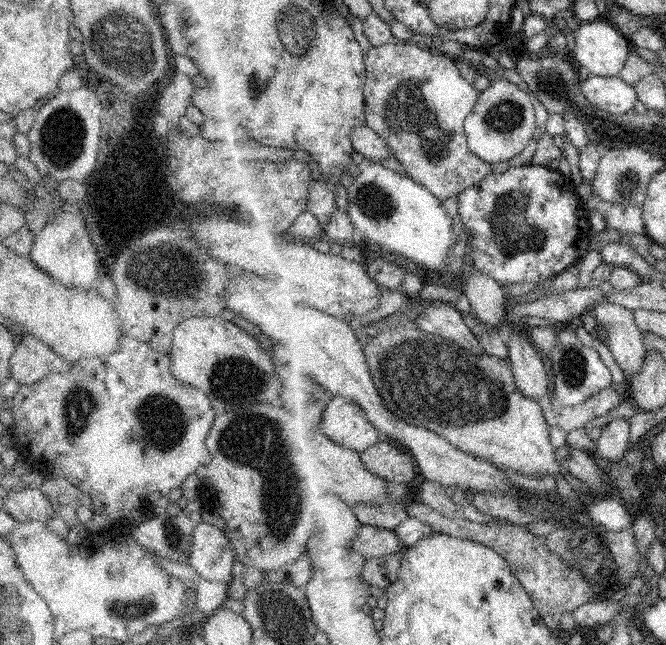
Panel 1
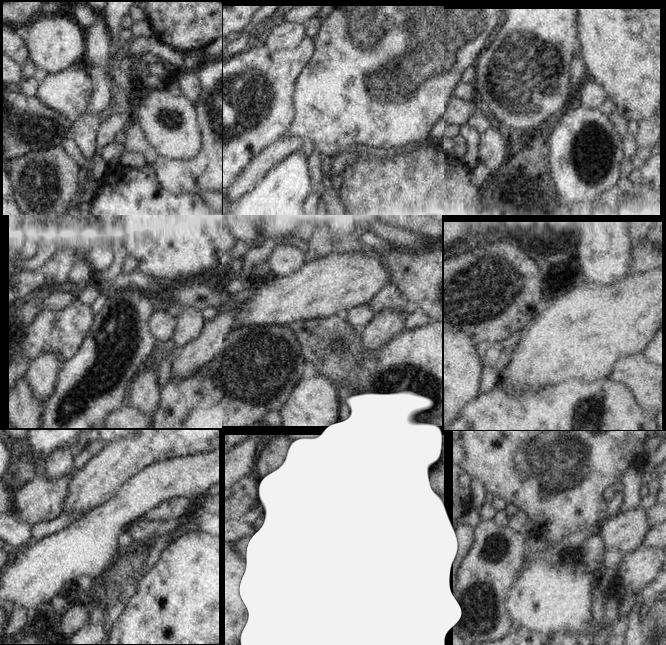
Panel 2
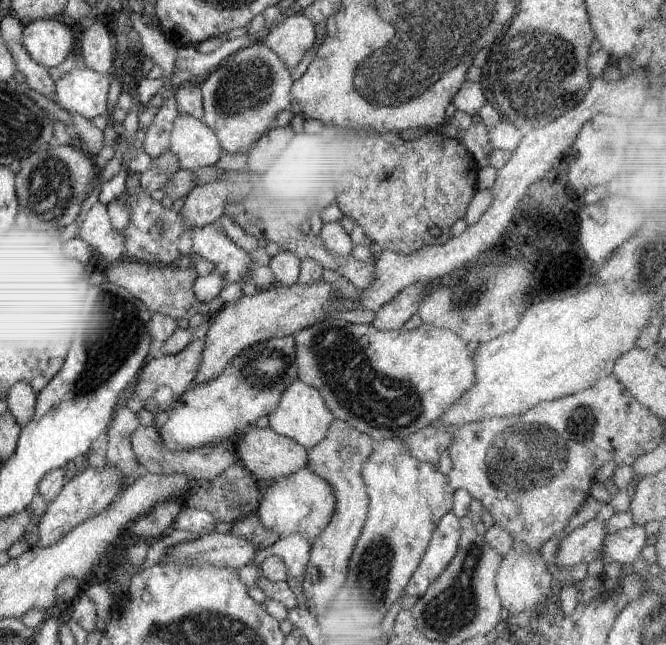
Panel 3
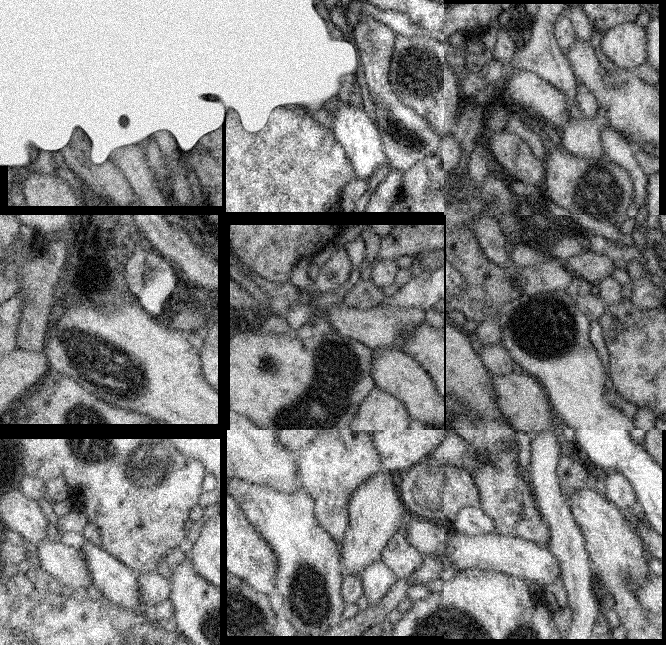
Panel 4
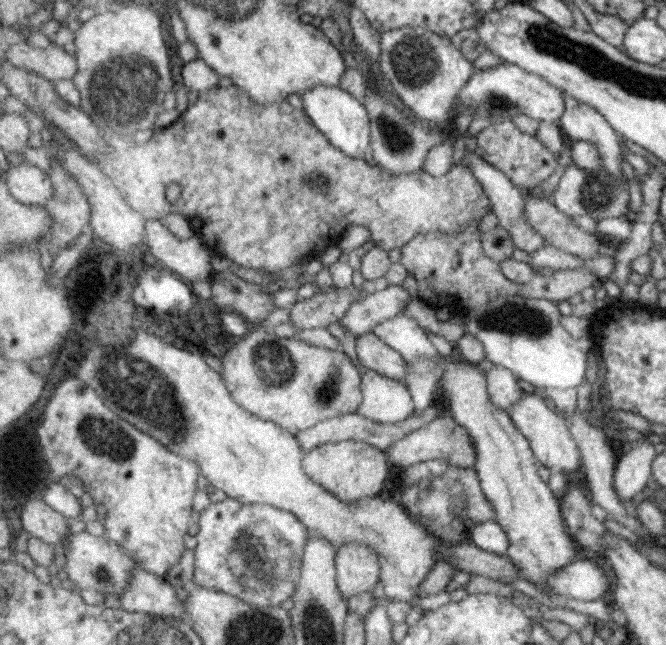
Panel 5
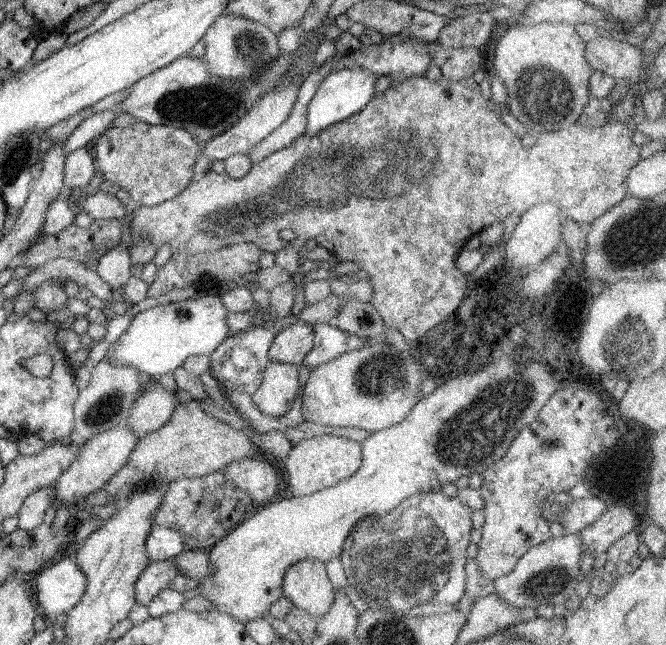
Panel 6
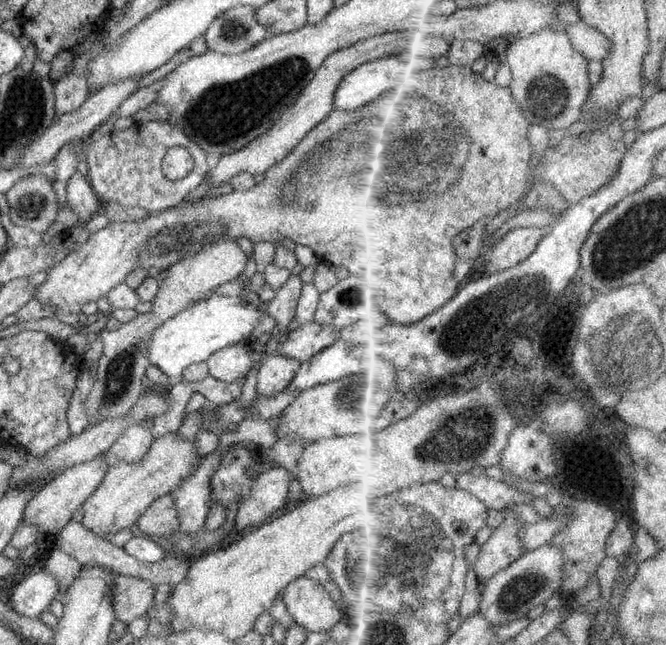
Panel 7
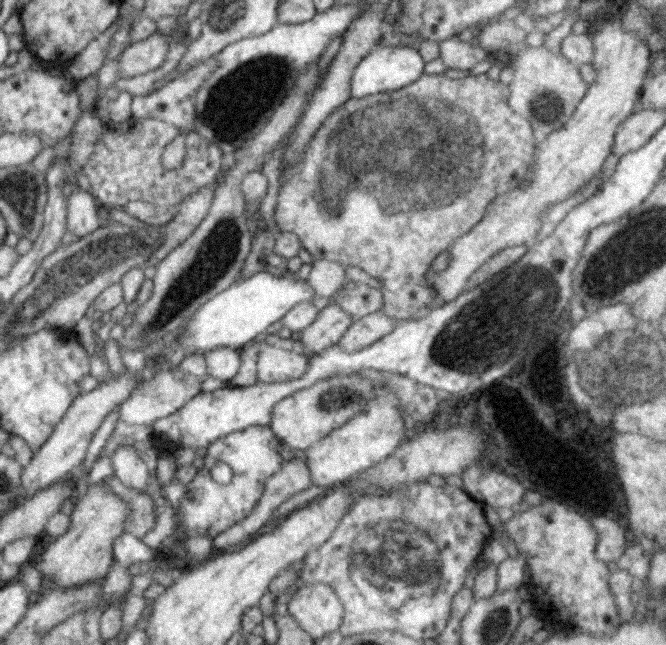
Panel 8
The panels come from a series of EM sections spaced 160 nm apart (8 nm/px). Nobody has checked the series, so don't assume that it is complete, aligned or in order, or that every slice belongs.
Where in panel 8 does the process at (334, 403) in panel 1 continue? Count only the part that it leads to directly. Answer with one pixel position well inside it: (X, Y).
(277, 366)

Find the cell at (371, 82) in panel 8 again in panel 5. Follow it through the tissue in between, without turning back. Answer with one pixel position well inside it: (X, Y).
(342, 119)

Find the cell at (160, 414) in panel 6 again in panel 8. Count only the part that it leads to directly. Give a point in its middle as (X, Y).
(129, 469)

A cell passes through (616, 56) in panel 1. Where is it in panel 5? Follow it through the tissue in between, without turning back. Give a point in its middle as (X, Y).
(644, 41)

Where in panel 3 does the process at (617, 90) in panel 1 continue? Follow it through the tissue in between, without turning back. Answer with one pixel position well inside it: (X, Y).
(83, 91)

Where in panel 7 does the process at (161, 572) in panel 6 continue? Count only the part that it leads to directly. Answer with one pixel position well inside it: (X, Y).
(131, 598)

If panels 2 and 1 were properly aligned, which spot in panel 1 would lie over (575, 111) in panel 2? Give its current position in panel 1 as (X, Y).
(76, 95)

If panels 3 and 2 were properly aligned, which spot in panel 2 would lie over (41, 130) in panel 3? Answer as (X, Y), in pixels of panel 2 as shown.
(38, 132)

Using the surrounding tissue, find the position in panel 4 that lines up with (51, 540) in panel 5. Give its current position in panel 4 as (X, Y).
(48, 549)

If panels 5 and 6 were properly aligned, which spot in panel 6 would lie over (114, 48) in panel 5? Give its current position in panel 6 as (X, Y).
(551, 48)

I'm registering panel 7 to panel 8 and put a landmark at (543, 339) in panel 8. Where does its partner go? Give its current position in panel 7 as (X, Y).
(544, 334)

